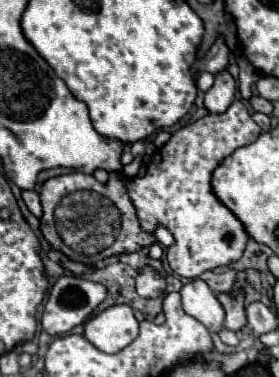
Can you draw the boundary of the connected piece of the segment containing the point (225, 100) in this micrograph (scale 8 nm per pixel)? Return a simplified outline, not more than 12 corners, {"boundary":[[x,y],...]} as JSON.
{"boundary":[[229,71],[215,75],[205,93],[209,113],[225,113],[237,87]]}

